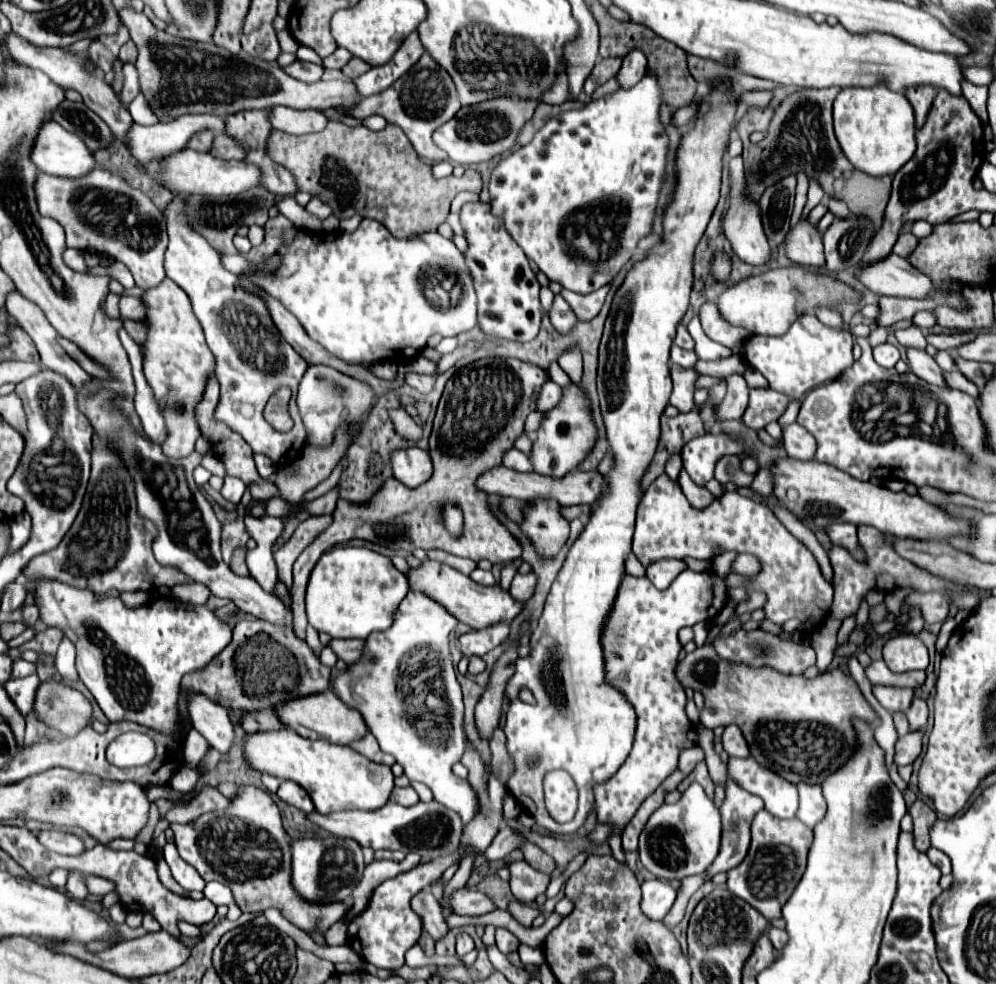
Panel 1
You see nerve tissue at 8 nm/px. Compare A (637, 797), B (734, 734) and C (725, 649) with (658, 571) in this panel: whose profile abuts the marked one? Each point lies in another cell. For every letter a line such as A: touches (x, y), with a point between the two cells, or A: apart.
A: touches (668, 585)
B: apart
C: apart

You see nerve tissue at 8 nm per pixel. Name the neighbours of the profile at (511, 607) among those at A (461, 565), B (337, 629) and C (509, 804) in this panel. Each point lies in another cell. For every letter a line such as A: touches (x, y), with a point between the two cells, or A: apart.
A: touches (449, 565)
B: touches (408, 582)
C: apart

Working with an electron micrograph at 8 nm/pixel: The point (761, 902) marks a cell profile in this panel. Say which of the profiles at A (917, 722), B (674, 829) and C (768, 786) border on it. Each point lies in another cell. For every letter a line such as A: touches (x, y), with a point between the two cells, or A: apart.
A: apart
B: apart
C: touches (777, 816)

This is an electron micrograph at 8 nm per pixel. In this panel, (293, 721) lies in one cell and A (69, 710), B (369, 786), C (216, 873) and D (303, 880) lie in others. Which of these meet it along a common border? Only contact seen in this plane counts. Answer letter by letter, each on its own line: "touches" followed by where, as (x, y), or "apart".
A: apart
B: touches (314, 739)
C: apart
D: apart

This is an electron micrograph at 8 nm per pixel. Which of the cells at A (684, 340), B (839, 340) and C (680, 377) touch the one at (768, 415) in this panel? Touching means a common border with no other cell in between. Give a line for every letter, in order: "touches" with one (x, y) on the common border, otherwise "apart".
A: apart
B: touches (779, 392)
C: apart

